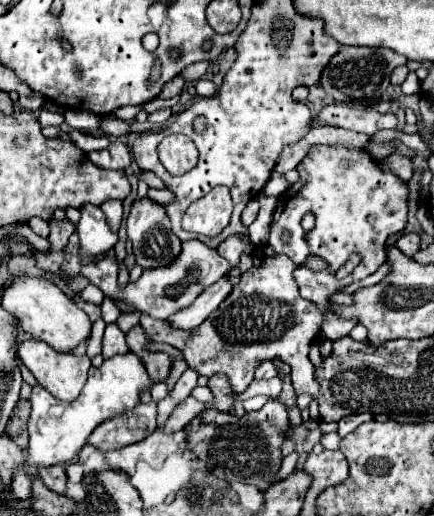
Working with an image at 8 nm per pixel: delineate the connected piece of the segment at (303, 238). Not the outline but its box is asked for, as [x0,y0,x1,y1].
[269,145,409,307]

